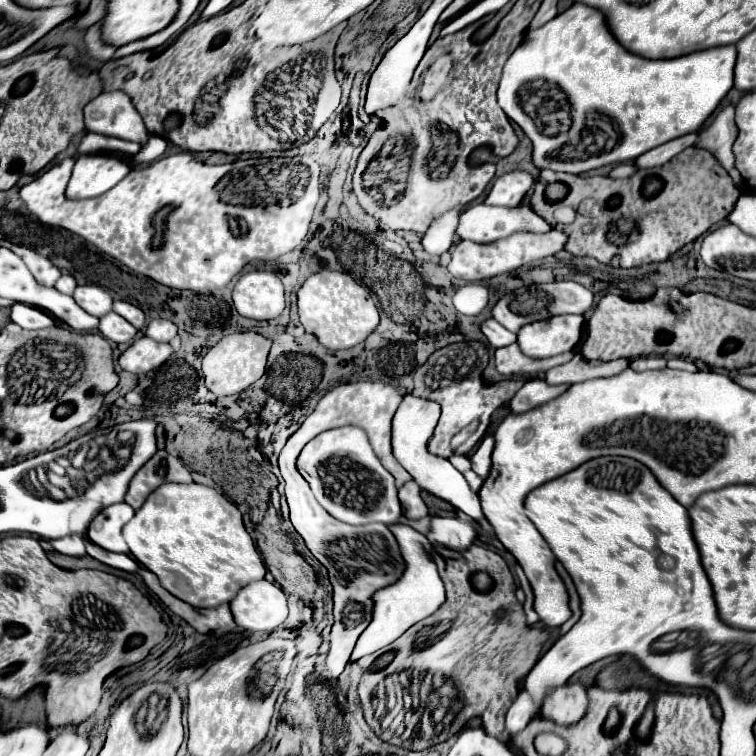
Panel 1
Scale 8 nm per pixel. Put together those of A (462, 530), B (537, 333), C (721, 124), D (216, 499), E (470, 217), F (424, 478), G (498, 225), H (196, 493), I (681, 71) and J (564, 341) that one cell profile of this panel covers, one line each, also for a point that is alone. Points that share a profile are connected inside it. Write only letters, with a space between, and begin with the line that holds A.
A
B J
C
D H
E G
F
I

